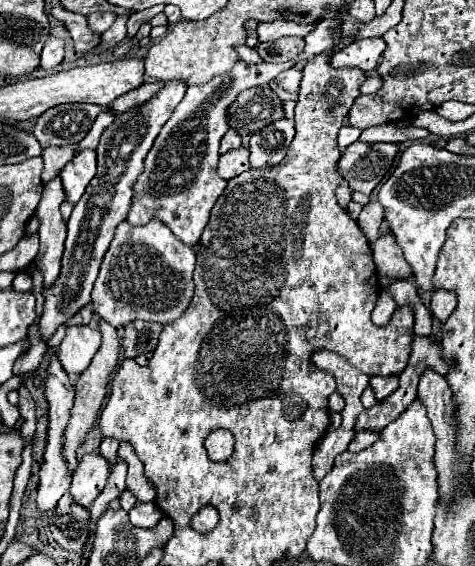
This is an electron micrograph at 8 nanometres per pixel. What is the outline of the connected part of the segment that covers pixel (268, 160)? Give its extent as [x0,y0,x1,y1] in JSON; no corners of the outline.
[249,118,295,168]

